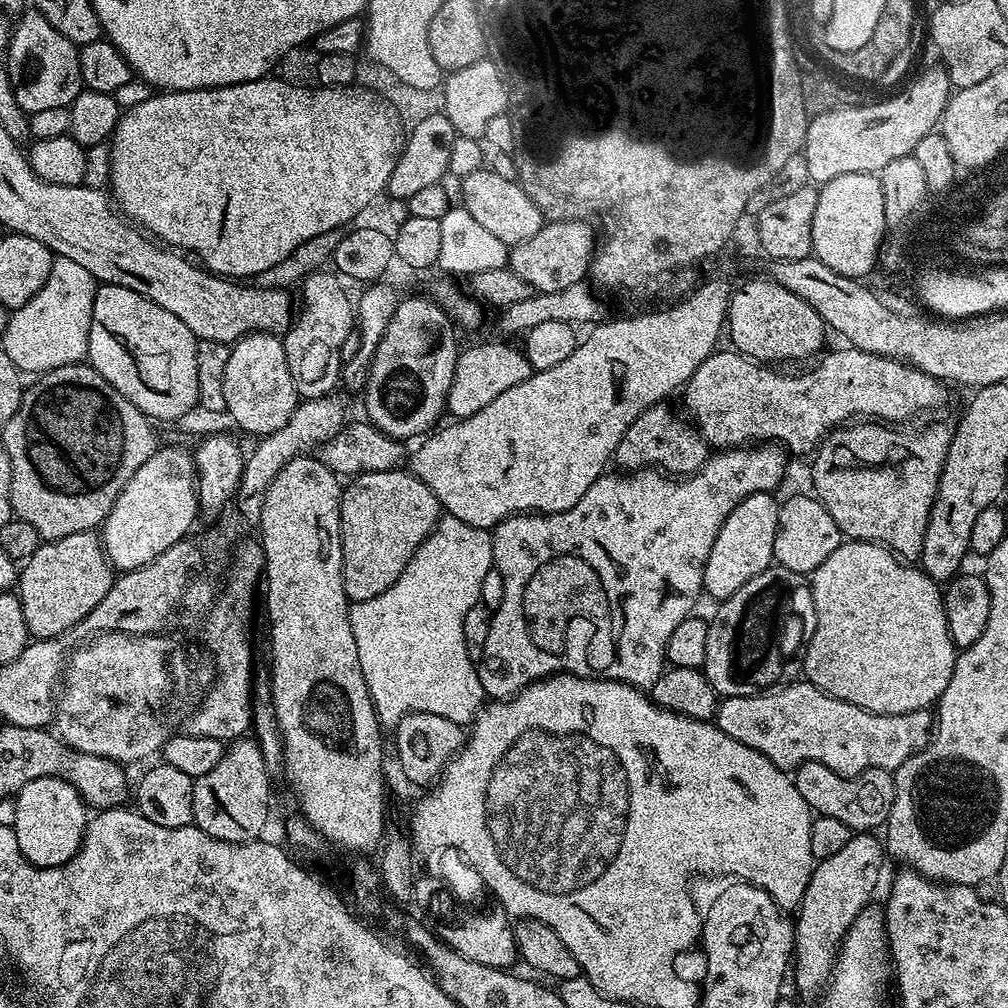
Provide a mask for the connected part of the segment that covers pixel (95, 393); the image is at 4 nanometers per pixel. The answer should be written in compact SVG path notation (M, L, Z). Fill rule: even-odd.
M88 362L58 366L33 380L21 395L18 410L2 426L2 442L10 454L10 502L15 519L30 522L44 542L99 529L126 482L134 478L134 470L157 450L153 421Z

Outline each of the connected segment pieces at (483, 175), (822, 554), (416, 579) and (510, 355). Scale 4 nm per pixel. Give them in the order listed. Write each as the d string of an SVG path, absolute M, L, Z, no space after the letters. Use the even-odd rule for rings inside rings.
M488 166L474 170L474 174L466 174L459 184L460 196L464 199L461 200L462 207L483 229L494 234L494 237L504 244L525 244L527 240L534 238L534 234L538 234L538 230L546 223L544 213L519 182L502 178Z
M815 495L792 496L788 501L780 504L780 513L778 514L778 530L774 538L773 561L779 567L799 572L801 574L811 574L815 572L834 550L842 543L842 533L838 522L830 518L826 506L822 506Z
M444 514L437 522L436 529L424 539L422 546L418 546L418 550L412 555L406 566L406 570L402 570L402 574L398 574L398 582L394 582L394 586L390 586L390 590L369 600L357 600L349 607L350 630L354 630L354 642L358 646L358 662L362 666L362 678L368 687L372 705L376 707L376 718L385 729L395 729L398 721L412 712L442 714L442 718L450 718L450 722L458 722L461 726L471 725L472 721L479 716L481 708L485 707L486 697L477 665L470 658L470 654L466 650L466 642L462 638L462 622L466 619L470 606L480 603L482 581L486 579L486 574L493 567L491 531L487 528L470 526L466 522L462 522L462 518Z
M500 343L504 344L472 344L457 355L447 407L455 419L464 420L470 414L478 414L478 410L482 410L482 406L490 406L498 394L510 390L510 386L518 386L518 382L526 382L526 378L532 376L532 367L523 351L517 345L516 348L512 345L515 343Z

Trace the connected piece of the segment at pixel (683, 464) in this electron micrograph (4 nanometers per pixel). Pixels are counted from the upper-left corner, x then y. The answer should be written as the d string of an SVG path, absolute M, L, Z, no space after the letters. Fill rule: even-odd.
M661 402L650 406L622 434L622 442L616 447L615 463L620 463L624 470L639 470L655 468L668 474L683 478L697 472L707 462L710 455L709 445L704 443L704 437L683 415L679 416L667 403Z

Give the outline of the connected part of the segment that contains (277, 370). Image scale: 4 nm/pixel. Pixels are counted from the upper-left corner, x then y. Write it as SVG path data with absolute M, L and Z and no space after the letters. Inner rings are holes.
M249 332L230 347L230 362L226 362L227 412L234 416L240 432L249 432L252 438L269 436L274 430L282 430L294 414L298 397L294 378L290 378L290 366L286 366L284 341L270 332Z

